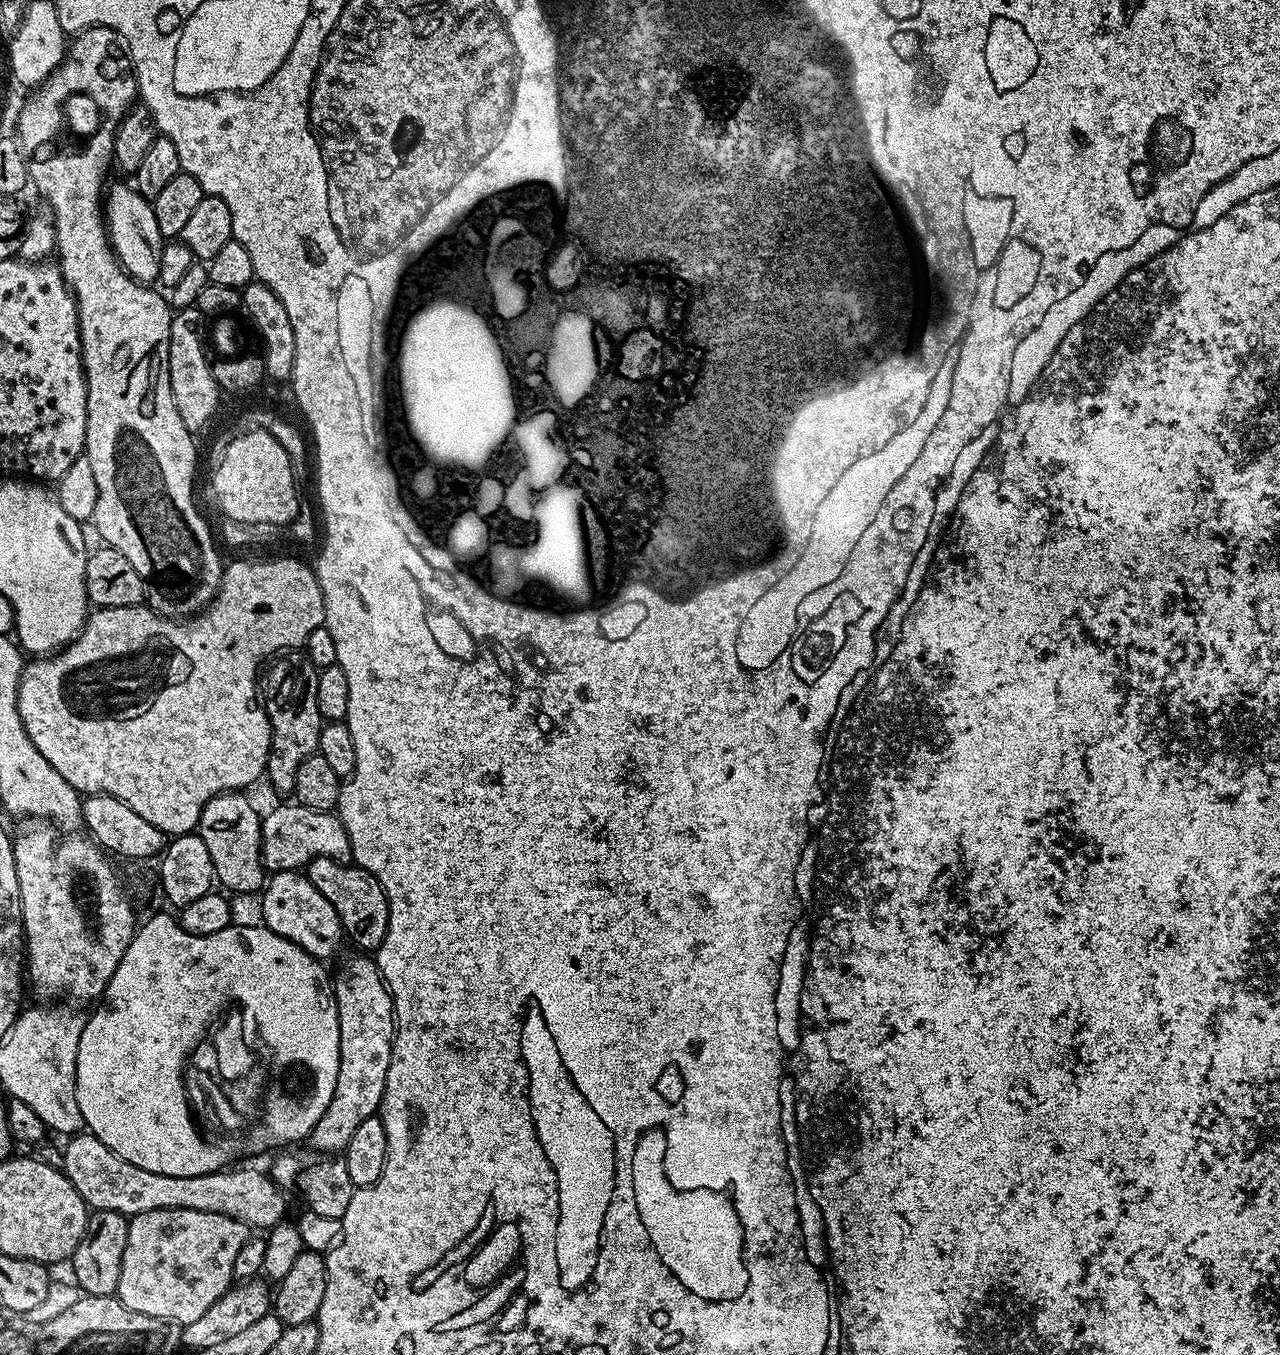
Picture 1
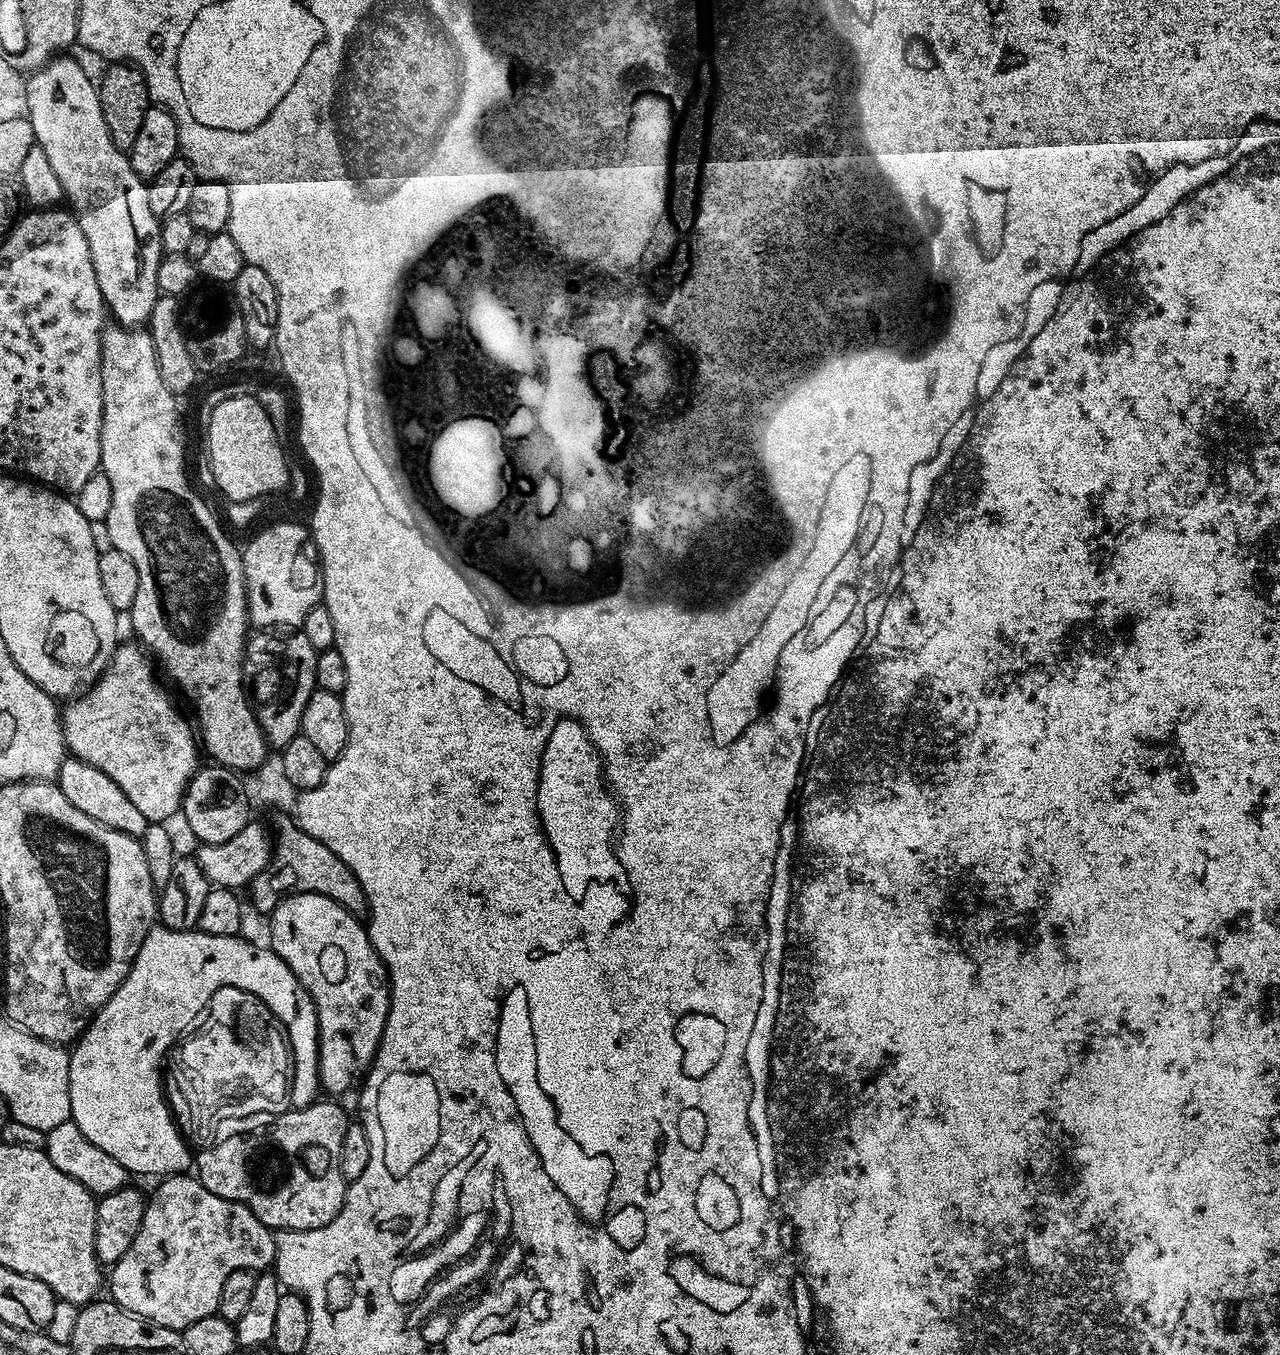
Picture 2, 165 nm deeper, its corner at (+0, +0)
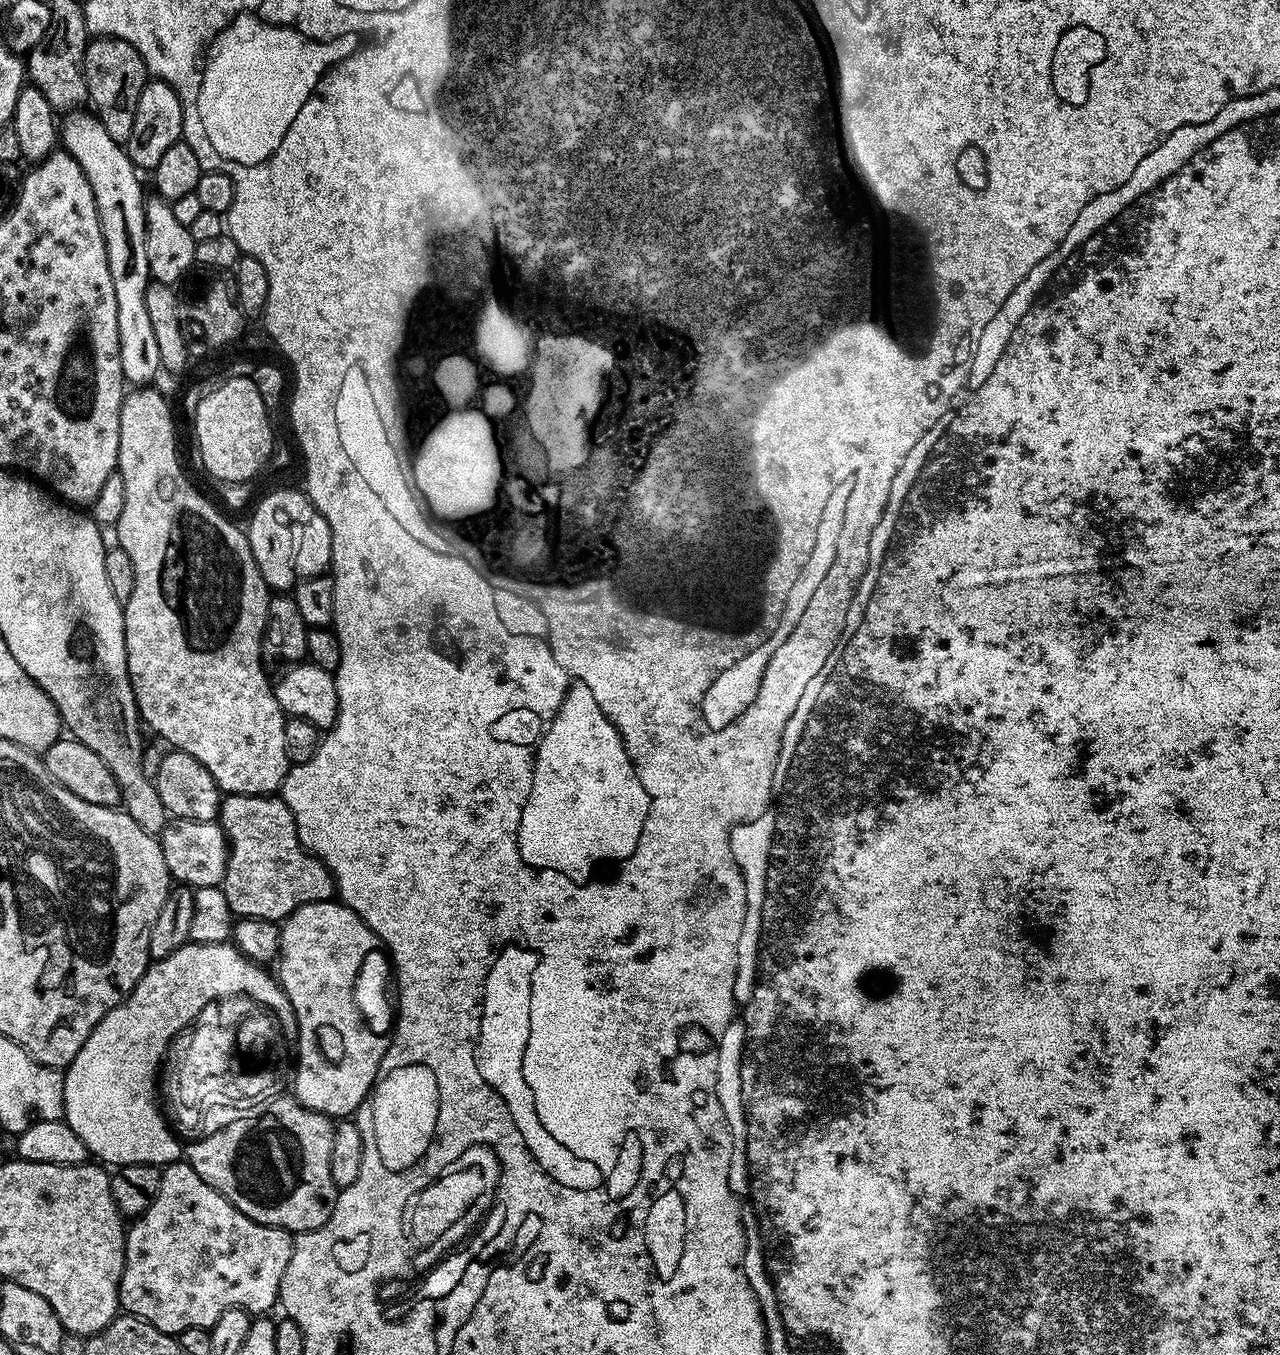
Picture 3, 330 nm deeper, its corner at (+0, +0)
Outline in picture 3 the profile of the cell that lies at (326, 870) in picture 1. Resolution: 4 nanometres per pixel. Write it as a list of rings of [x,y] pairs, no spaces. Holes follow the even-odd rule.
[[[225,795],[220,801],[218,823],[228,839],[228,865],[222,887],[233,917],[283,922],[294,910],[337,895],[331,870],[302,846],[294,814],[279,795]]]

